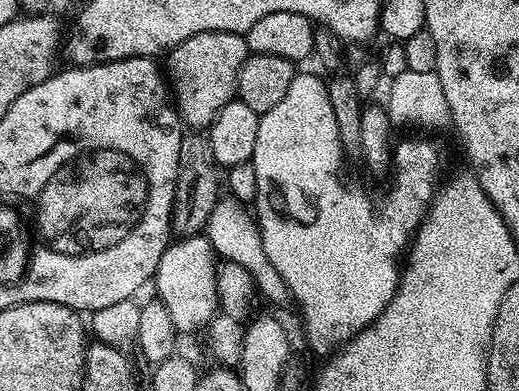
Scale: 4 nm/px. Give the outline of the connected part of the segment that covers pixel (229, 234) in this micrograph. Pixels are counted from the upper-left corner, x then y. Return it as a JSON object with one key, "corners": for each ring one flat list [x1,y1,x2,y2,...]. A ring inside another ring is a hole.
{"corners":[[231,198,226,199,220,199,216,203,215,209,211,211,210,218,207,219,205,229,207,241,211,244,216,257,232,260,238,262,240,266,245,266,245,270,249,270,249,274,255,280,256,289,261,293,261,296,263,292,265,299,272,300,275,304,288,303,287,287,281,278,281,274,277,274,277,270,273,270,273,262,269,262,269,258,265,254,265,246,259,233,258,223,244,205]]}

